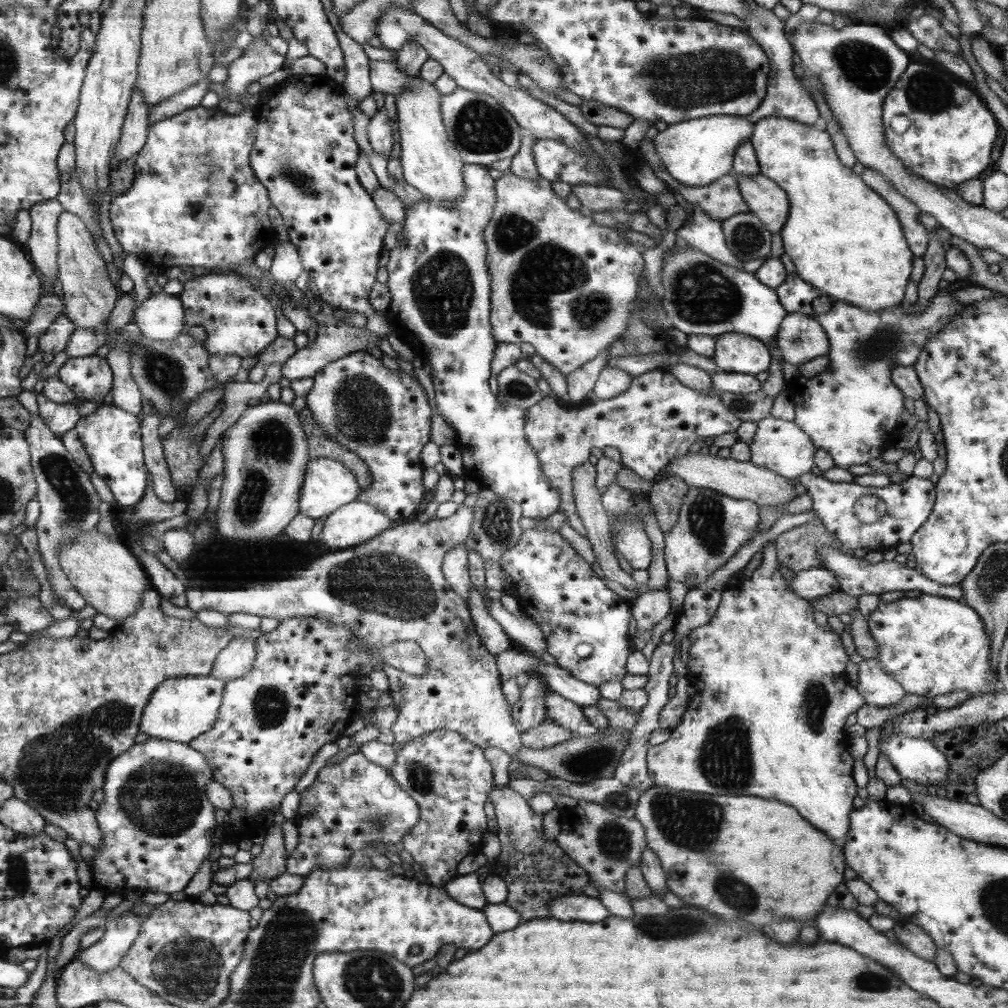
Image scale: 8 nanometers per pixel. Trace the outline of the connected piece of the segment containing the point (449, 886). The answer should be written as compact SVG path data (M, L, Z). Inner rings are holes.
M475 873L466 874L458 876L458 879L450 880L443 888L450 897L454 898L454 901L461 902L469 908L481 910L489 903L481 886L482 879L483 877Z

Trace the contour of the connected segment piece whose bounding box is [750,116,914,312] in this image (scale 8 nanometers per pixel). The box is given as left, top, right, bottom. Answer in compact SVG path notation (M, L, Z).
M777 116L761 118L750 142L755 148L760 174L776 181L789 195L789 218L781 231L785 254L790 256L798 276L821 289L830 299L838 299L863 311L886 311L904 300L904 288L912 272L913 251L905 239L900 218L885 197L865 182L852 168L844 166L826 130Z

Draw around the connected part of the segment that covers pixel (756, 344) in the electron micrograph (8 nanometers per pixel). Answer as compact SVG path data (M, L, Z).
M729 332L715 337L715 353L718 372L757 375L772 364L772 353L761 340L750 335Z

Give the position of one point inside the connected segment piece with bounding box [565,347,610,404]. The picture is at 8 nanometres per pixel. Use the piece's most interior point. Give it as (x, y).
(580, 384)

